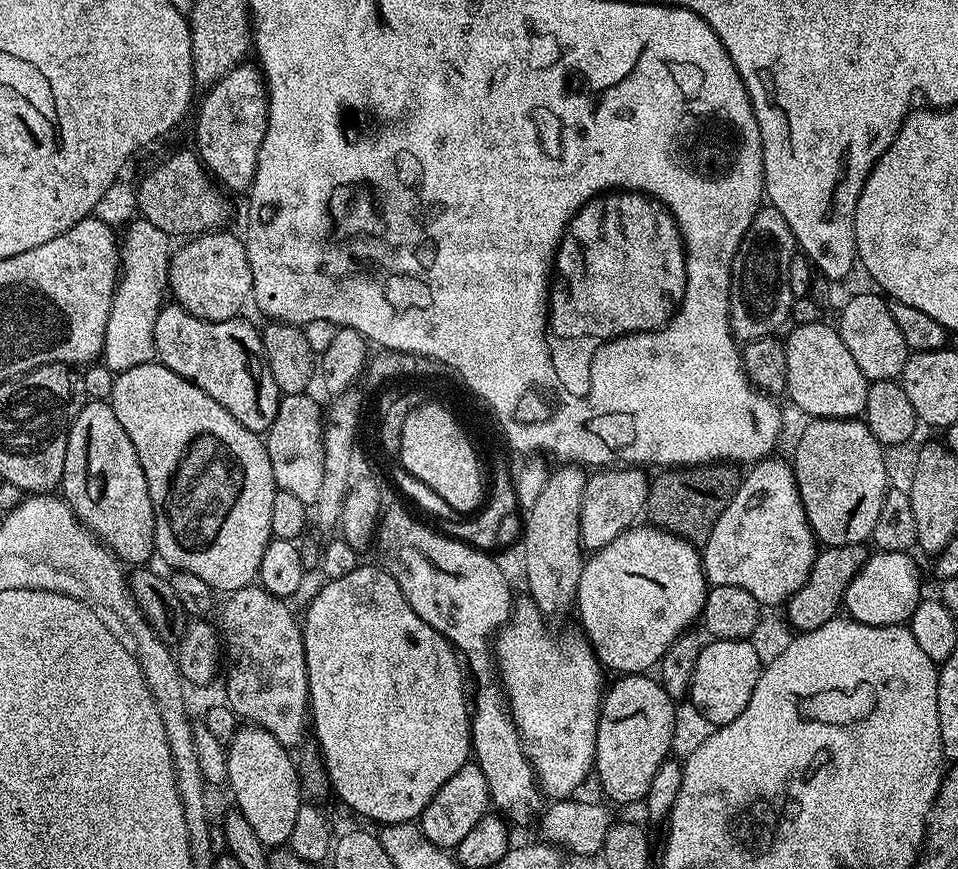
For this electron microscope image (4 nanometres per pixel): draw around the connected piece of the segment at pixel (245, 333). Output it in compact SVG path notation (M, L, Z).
M177 302L165 303L154 322L155 359L170 370L174 370L174 374L178 374L194 386L198 386L198 390L210 394L210 398L214 398L214 402L218 402L218 406L222 406L227 412L234 414L234 418L238 418L238 422L242 422L242 426L246 426L246 430L264 434L267 433L270 426L274 426L274 414L278 414L282 394L274 382L274 374L270 374L261 333L254 325L247 324L242 319L204 321L202 318L188 313Z

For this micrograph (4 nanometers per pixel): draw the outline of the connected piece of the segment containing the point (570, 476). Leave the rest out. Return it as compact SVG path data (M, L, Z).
M565 463L549 475L534 508L522 520L524 544L524 580L528 583L527 595L546 618L564 616L573 611L578 582L586 559L580 543L580 511L582 494L588 481L585 469Z

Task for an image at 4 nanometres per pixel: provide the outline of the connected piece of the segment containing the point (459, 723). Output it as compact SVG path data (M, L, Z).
M361 566L355 568L350 574L346 574L346 578L338 578L337 580L327 581L323 585L325 588L317 594L312 600L312 605L308 608L308 613L302 616L302 631L304 634L304 653L306 654L306 670L308 671L308 703L310 705L310 728L314 733L316 731L315 743L318 745L320 758L324 763L327 772L327 783L330 785L331 791L336 791L340 795L340 800L352 812L357 812L360 816L365 816L368 820L377 820L377 825L385 824L406 824L409 822L419 821L420 815L426 810L426 806L434 798L434 794L438 794L438 790L442 790L442 786L446 782L450 782L450 778L454 778L454 774L458 774L458 770L462 770L464 764L469 763L470 753L472 751L472 726L470 723L470 696L464 693L464 676L466 680L466 672L462 667L461 657L455 648L448 643L448 639L442 634L438 634L438 630L434 630L426 622L422 622L422 618L418 618L418 614L414 614L414 610L410 606L410 602L406 602L406 598L402 594L402 590L398 590L398 582L394 582L394 578L390 573L385 572L383 567L367 568Z

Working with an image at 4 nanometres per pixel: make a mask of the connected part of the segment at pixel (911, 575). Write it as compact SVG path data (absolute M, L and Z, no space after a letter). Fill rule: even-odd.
M877 551L869 555L866 563L854 574L844 595L843 611L866 626L907 625L920 605L920 572L913 557L906 552Z

